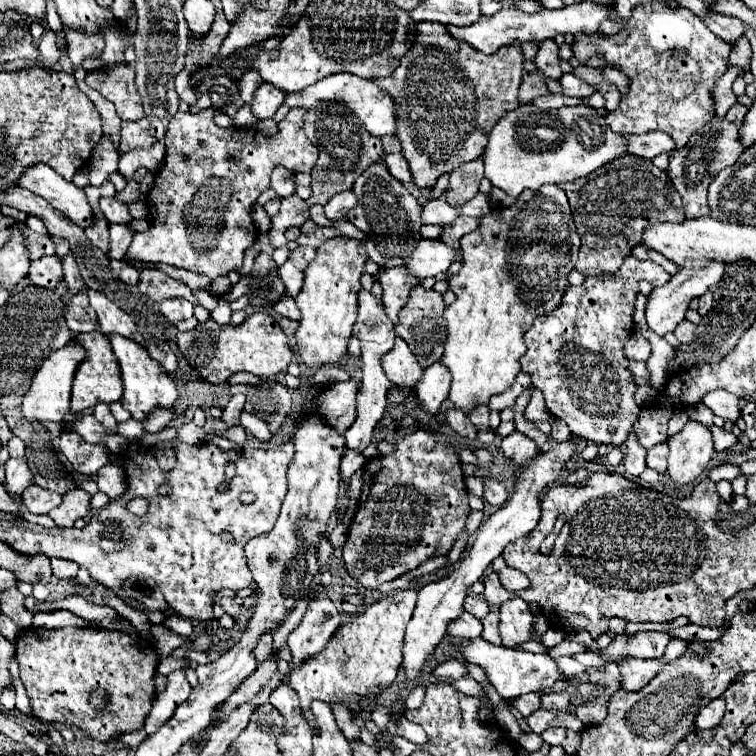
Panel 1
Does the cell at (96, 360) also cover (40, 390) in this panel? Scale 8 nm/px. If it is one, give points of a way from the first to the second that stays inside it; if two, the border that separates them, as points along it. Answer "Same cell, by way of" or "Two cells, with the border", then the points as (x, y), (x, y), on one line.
Two cells, with the border (71, 413), (70, 398), (73, 377), (79, 363), (86, 359), (84, 347), (81, 347), (81, 345), (72, 340)

